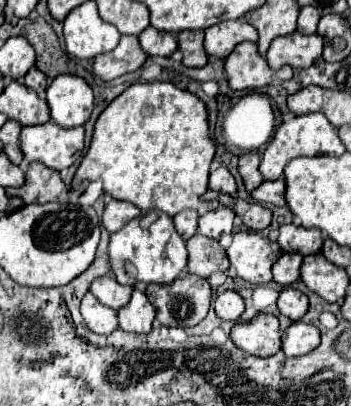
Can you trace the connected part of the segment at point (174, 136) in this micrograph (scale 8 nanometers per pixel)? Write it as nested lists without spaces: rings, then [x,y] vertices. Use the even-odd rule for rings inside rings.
[[[136,82],[112,100],[96,120],[92,144],[74,174],[72,186],[78,188],[82,180],[102,180],[104,192],[116,200],[132,202],[142,212],[162,210],[168,216],[176,216],[186,208],[199,210],[205,205],[202,194],[208,190],[208,172],[214,154],[216,144],[208,132],[206,104],[198,96],[170,82]]]

